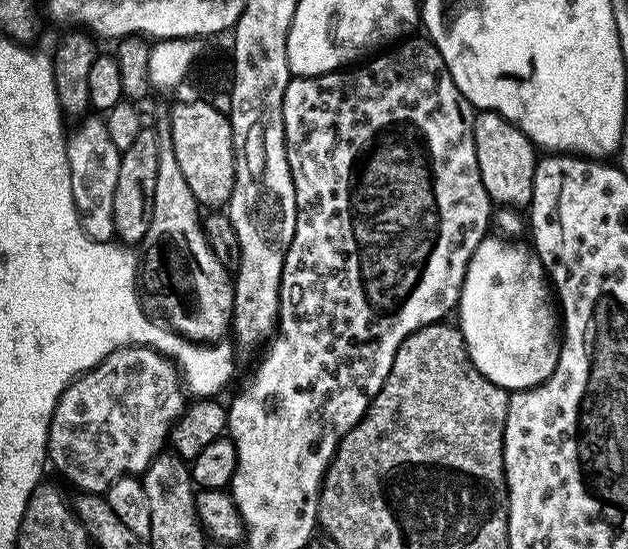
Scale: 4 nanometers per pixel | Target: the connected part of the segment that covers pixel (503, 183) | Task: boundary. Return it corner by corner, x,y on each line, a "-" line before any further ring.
494,110
480,111
474,117
473,139
479,160
479,176
483,180
483,188
487,188
490,203
501,208
528,207
533,201
535,168
539,161
533,141
518,126
511,124

